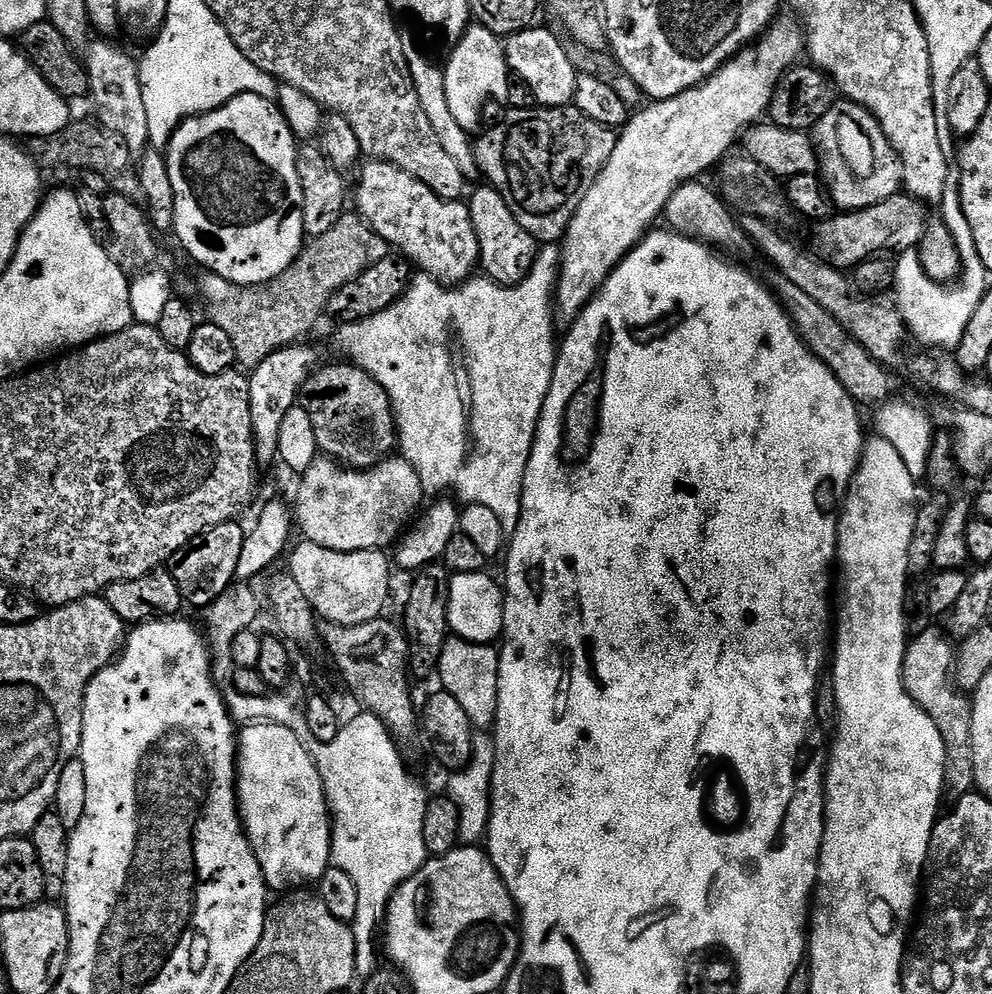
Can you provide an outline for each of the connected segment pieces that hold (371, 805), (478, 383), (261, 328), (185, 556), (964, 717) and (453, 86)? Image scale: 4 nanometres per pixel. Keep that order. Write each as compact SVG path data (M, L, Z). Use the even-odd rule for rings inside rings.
M232 691L226 696L226 703L229 712L232 713L233 721L236 722L267 722L269 724L281 724L289 728L295 736L297 736L304 744L304 749L312 756L313 762L316 763L318 774L322 778L322 786L324 793L328 799L328 811L330 813L330 823L332 826L332 858L330 861L331 867L343 870L345 874L350 874L350 878L354 882L354 886L358 890L358 910L354 913L354 918L350 922L352 933L354 934L354 946L356 947L356 974L357 977L367 978L377 971L378 963L376 964L376 952L378 956L378 933L381 931L384 923L384 914L388 911L388 903L393 894L396 893L398 886L402 882L409 880L418 869L423 866L425 860L429 859L426 844L422 838L422 818L426 814L426 806L430 799L429 793L424 793L424 788L415 780L414 777L408 773L408 768L404 765L404 760L400 757L400 752L397 741L393 738L388 728L380 722L375 726L372 736L348 736L348 734L341 734L338 738L334 738L334 742L318 742L318 738L314 738L314 734L310 734L310 726L306 726L306 718L304 717L303 707L299 703L295 704L288 696L280 696L284 694L269 694L266 696L243 696L237 692Z
M545 244L539 249L536 261L534 262L532 269L527 277L522 282L517 284L496 284L493 280L487 278L469 278L464 281L463 284L457 284L455 286L445 286L436 280L433 276L426 276L423 274L413 275L412 279L408 282L408 287L396 297L396 301L390 305L386 310L382 310L378 314L374 314L370 318L362 318L358 322L353 324L340 324L338 330L340 333L336 336L336 344L345 352L347 359L351 363L358 365L362 370L369 372L376 381L382 386L382 390L386 390L388 395L388 401L392 404L392 417L396 419L396 434L398 437L398 448L402 453L405 460L410 462L410 466L414 466L414 470L418 474L418 478L422 482L425 493L432 494L432 492L440 492L436 494L448 494L448 491L456 492L455 499L463 502L464 504L481 504L482 506L490 506L490 510L494 510L494 515L498 517L498 522L502 522L502 530L505 534L511 534L512 531L518 526L520 521L520 495L522 494L522 482L524 481L524 475L526 474L526 466L528 465L528 459L532 453L532 443L536 437L536 427L540 421L540 415L542 414L542 406L546 402L546 394L550 390L552 385L552 375L554 374L554 366L556 365L556 358L558 355L558 336L556 340L556 332L552 329L554 325L554 289L556 287L556 277L560 275L560 257L562 255L561 249L556 244Z
M342 215L326 234L311 237L296 261L270 282L235 284L205 271L200 280L200 296L204 299L207 323L222 326L230 334L230 342L234 342L237 361L245 364L245 369L254 369L280 348L295 345L299 341L296 339L306 335L319 322L320 315L327 313L332 295L374 266L381 255L380 235L359 215Z
M227 520L213 528L199 532L186 546L177 550L170 561L170 571L178 590L184 596L185 605L193 604L197 610L203 610L233 587L237 579L238 558L242 555L242 546L246 528L236 520Z
M935 627L927 628L922 634L909 639L904 652L904 688L917 706L930 714L934 726L938 726L938 734L942 734L942 742L946 746L943 799L949 805L954 805L976 786L970 734L972 701L954 683L956 652L953 641L943 631L936 631Z
M479 26L469 27L459 42L447 53L448 65L443 65L446 103L450 106L450 114L454 114L454 122L458 126L465 128L469 134L475 133L476 127L480 124L480 111L484 108L484 103L488 99L503 101L508 95L508 86L510 83L510 69L507 60L504 58L504 46L501 37L492 33L489 28Z

